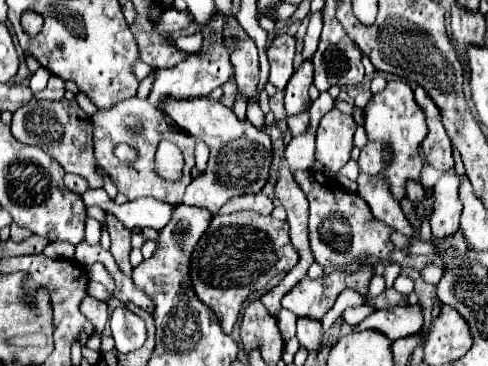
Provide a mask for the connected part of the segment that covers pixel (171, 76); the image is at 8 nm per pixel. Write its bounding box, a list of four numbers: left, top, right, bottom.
[147,42,233,108]

